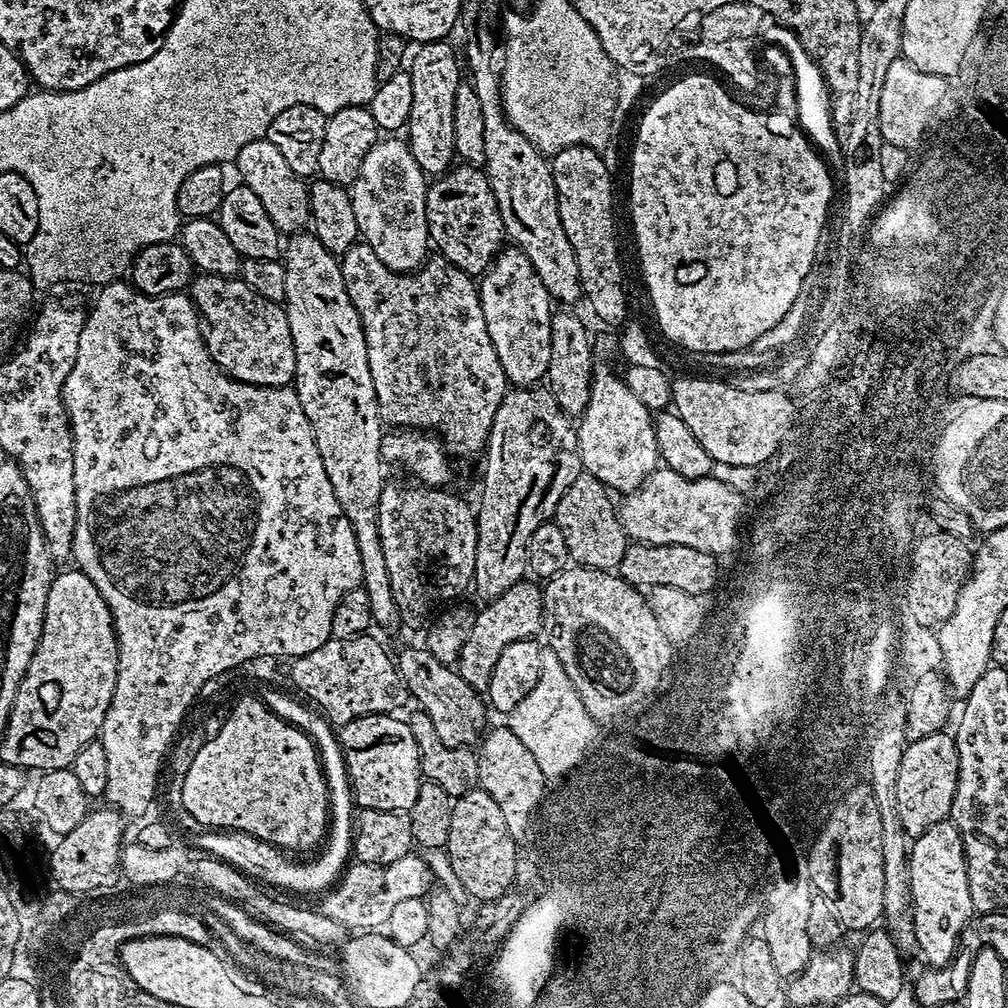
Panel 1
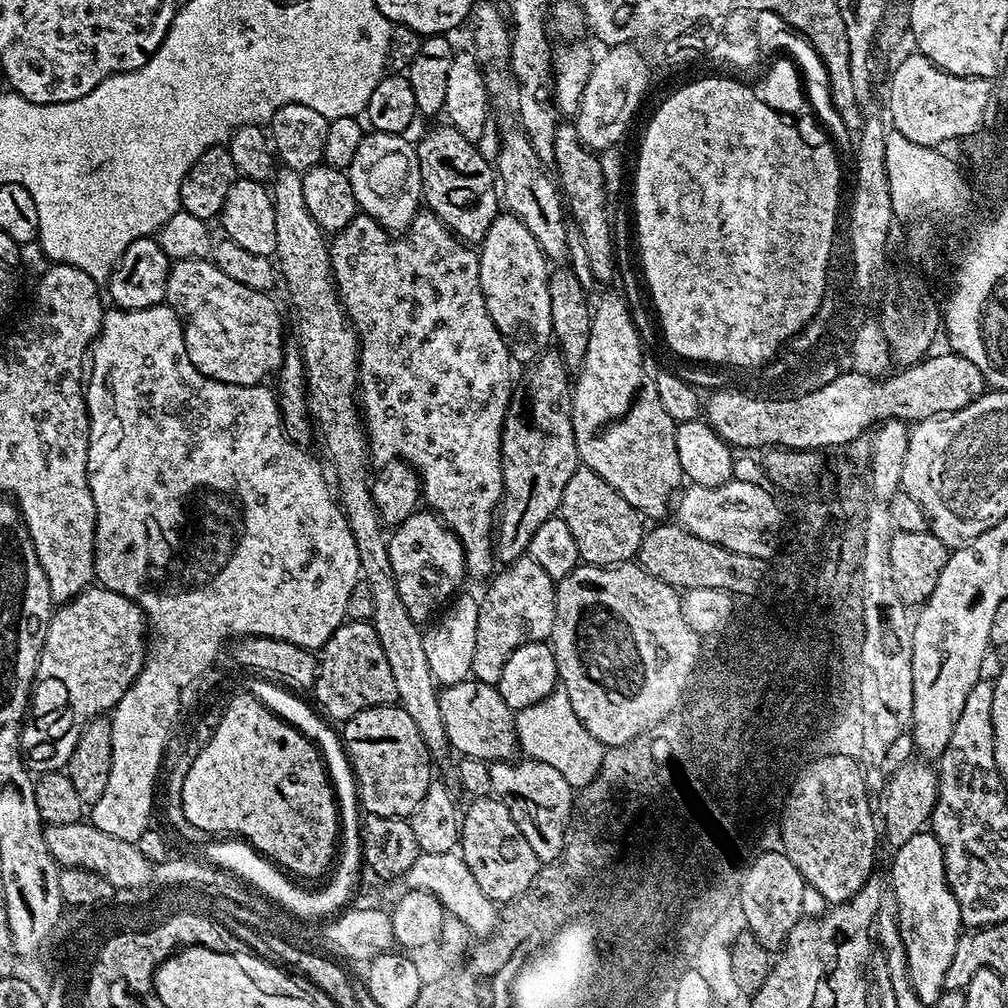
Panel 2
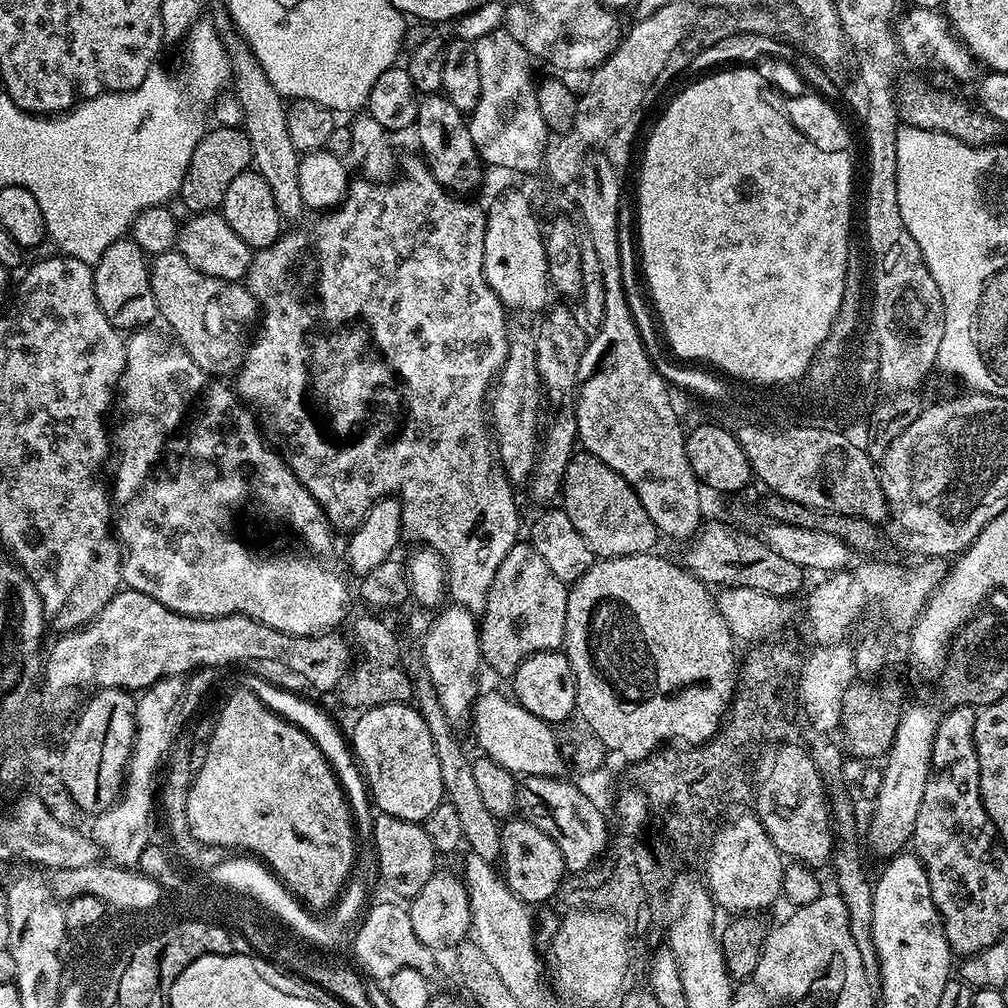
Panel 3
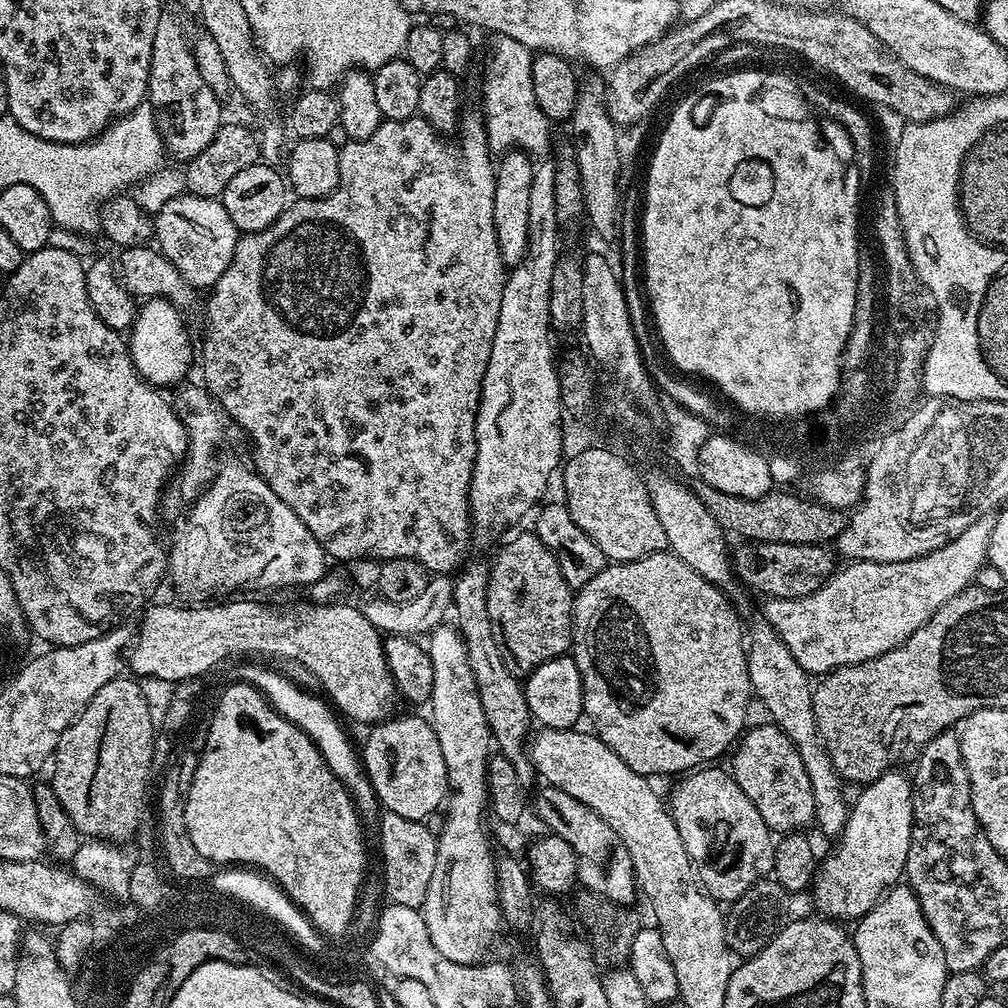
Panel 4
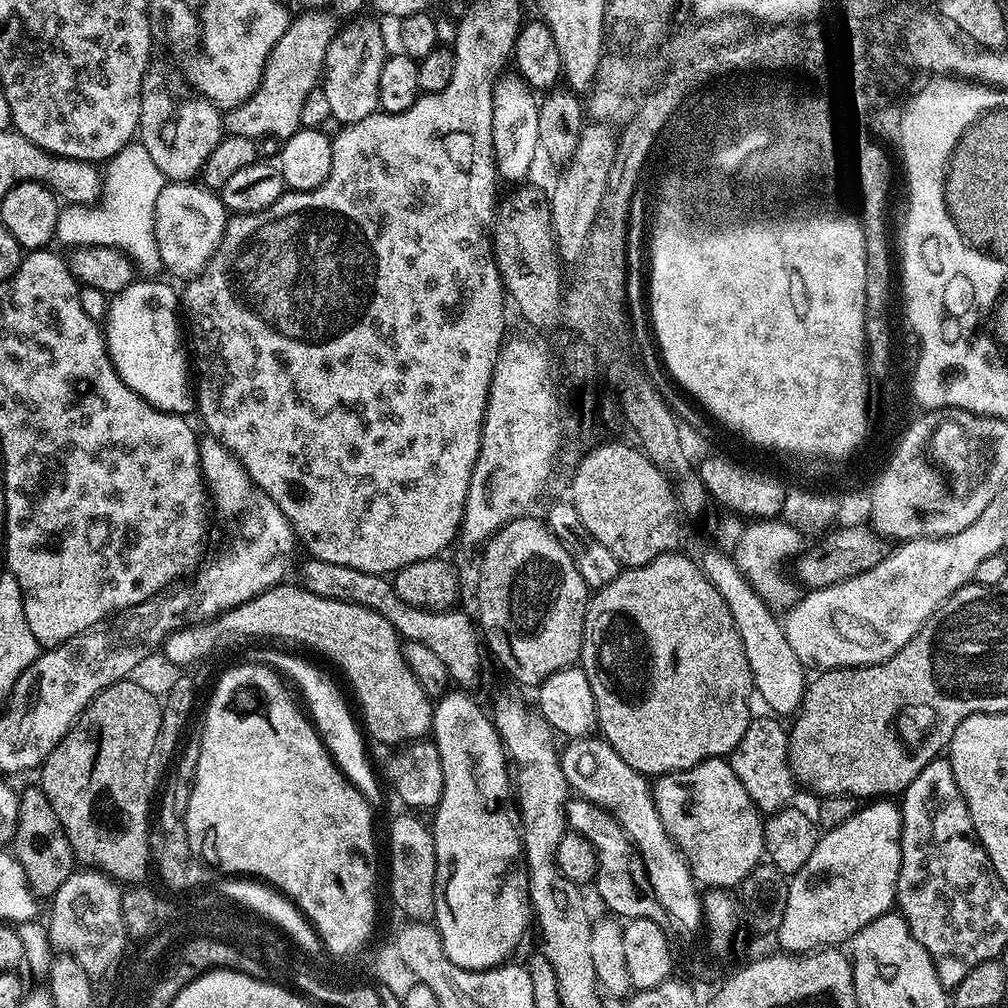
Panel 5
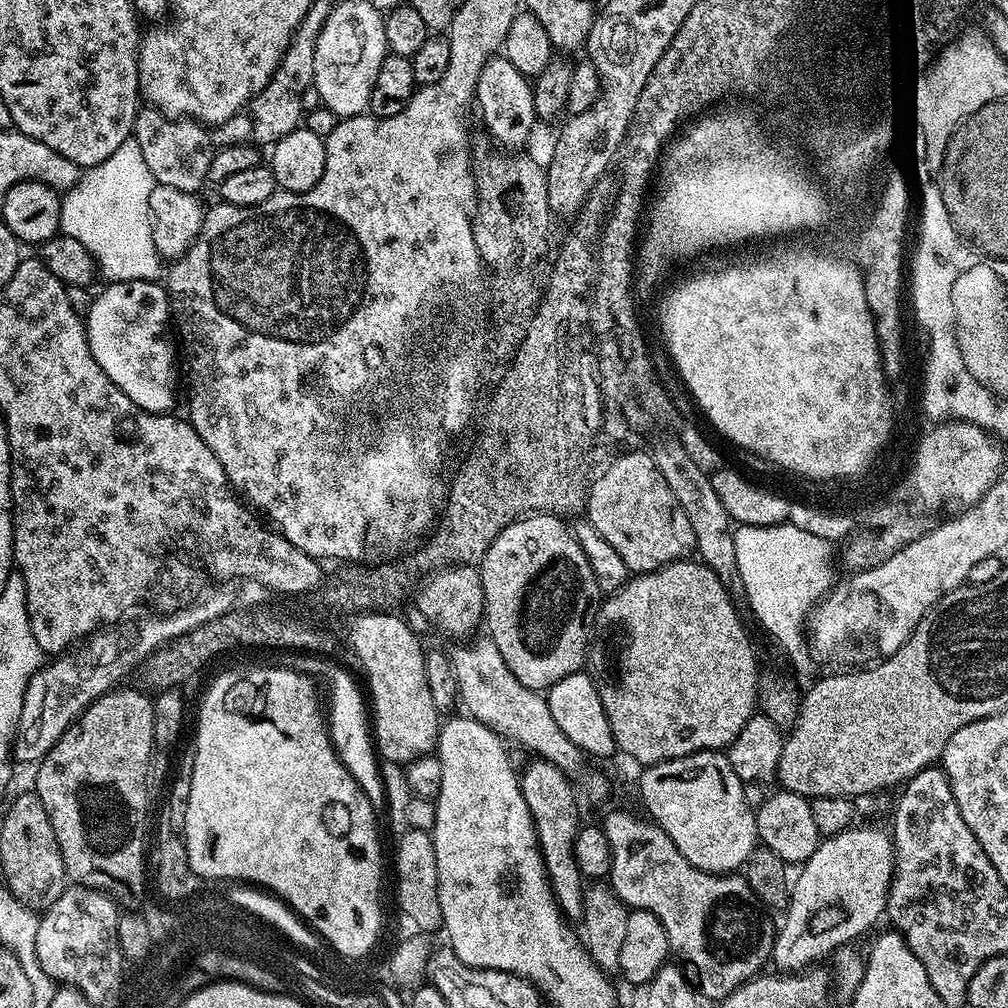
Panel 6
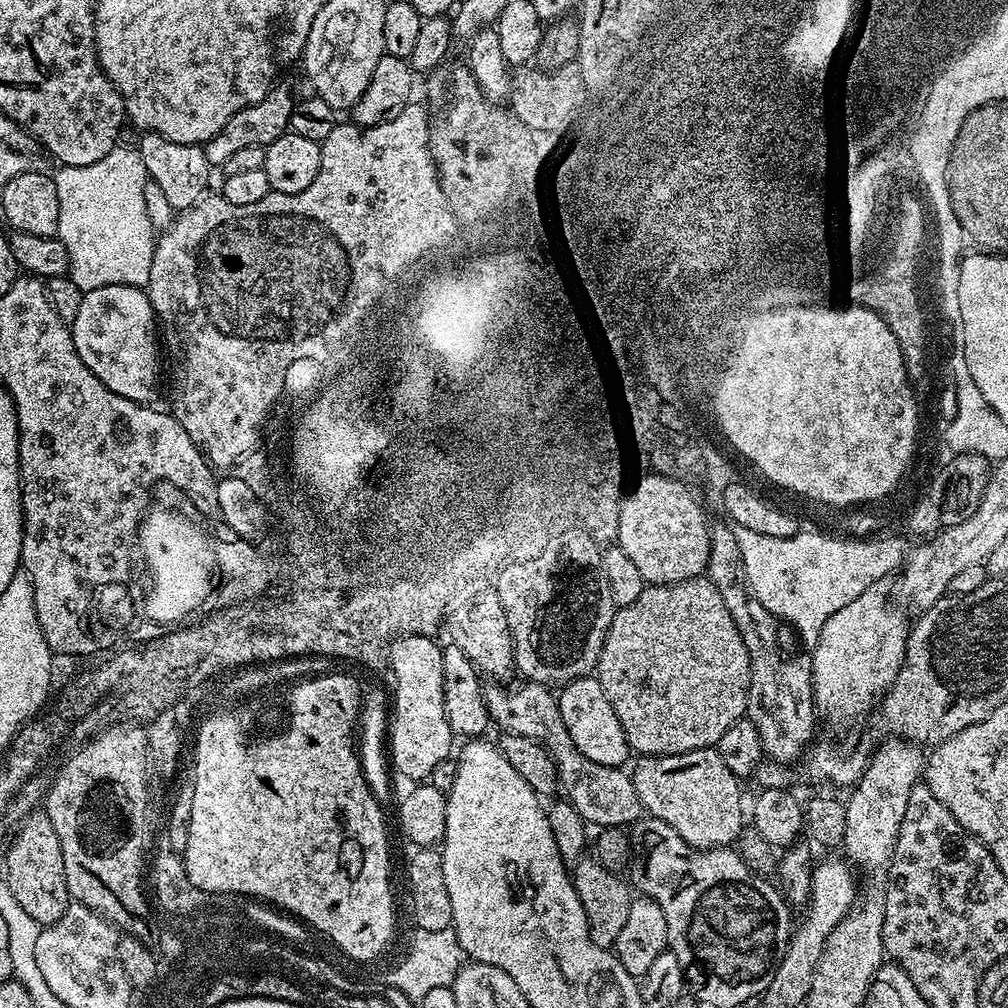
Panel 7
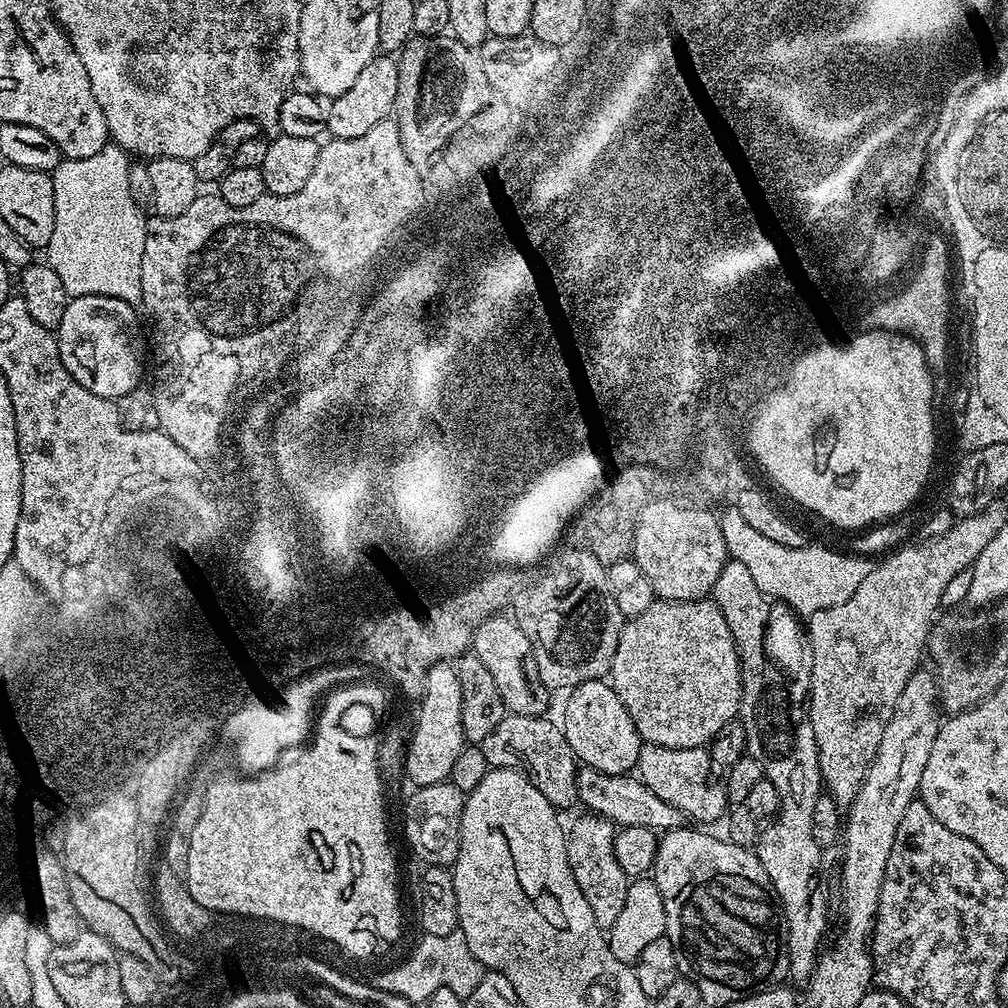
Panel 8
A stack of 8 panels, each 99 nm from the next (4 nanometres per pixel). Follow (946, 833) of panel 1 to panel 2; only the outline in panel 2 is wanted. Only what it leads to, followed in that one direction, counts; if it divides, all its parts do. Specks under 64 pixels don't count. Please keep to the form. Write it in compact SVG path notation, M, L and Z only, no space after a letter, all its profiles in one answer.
M931 831L914 834L910 842L899 845L895 852L890 896L896 906L896 920L900 924L908 976L918 998L925 1006L931 1006L938 1002L941 992L945 991L944 979L948 976L948 968L953 967L956 947L962 935L958 902L946 882L942 848Z

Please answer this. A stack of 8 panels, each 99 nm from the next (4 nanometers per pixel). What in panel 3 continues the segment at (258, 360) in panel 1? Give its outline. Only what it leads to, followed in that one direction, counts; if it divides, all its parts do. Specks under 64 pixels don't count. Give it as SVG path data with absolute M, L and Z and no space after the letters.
M177 250L163 252L151 261L152 272L147 273L146 283L152 290L152 299L155 307L164 315L166 323L172 327L175 343L179 344L184 352L199 366L202 371L213 378L224 378L235 373L244 361L244 354L248 350L250 337L258 324L258 309L256 299L248 293L243 283L223 280L204 274L194 266Z

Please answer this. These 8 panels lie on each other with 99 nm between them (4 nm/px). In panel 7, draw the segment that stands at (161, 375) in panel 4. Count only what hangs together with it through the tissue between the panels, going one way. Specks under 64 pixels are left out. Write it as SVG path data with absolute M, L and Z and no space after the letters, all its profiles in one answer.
M119 284L118 286L102 286L84 293L82 306L78 306L78 314L70 325L72 337L78 350L78 358L86 362L90 374L98 378L114 394L127 400L148 402L152 391L156 388L156 375L160 372L160 356L156 353L158 348L158 321L156 311L144 288L135 288Z

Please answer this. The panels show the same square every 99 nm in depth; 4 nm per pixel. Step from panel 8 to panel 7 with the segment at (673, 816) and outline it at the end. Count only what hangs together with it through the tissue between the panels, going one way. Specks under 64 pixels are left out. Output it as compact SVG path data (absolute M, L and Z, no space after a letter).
M500 682L483 685L489 721L495 727L497 724L501 733L530 736L545 748L556 764L556 778L563 795L574 806L574 810L578 810L585 825L618 828L631 826L641 819L638 790L634 790L631 775L623 767L611 768L598 762L590 762L590 758L586 758L586 754L582 754L582 750L574 746L562 722L557 693L549 685L524 682L521 688L512 688L509 692L504 688L507 687Z

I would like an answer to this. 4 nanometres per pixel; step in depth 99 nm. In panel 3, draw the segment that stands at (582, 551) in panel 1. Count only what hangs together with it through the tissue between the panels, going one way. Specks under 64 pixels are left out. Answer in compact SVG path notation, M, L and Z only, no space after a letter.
M580 450L566 466L562 485L562 507L575 528L590 542L597 557L629 556L655 549L657 528L639 501L630 482L591 453Z

